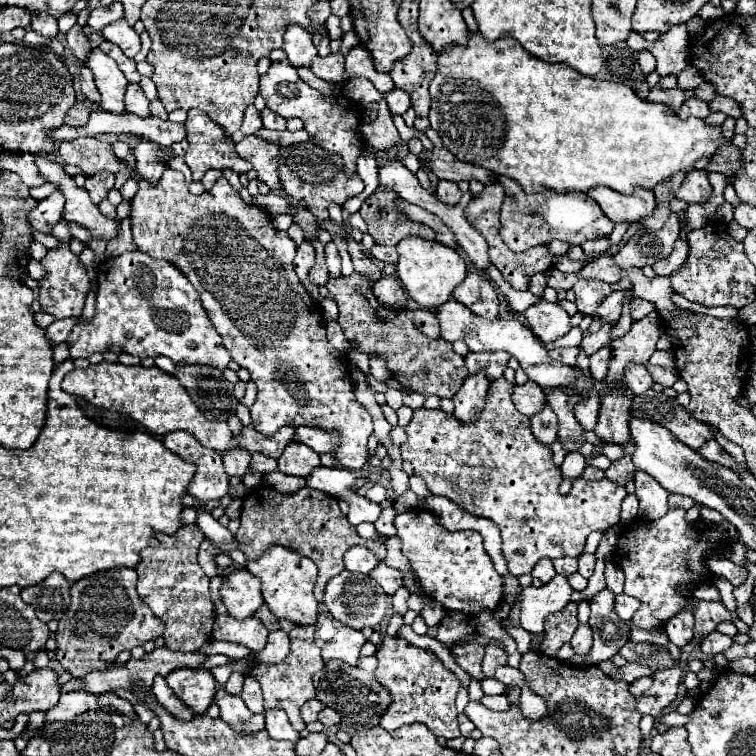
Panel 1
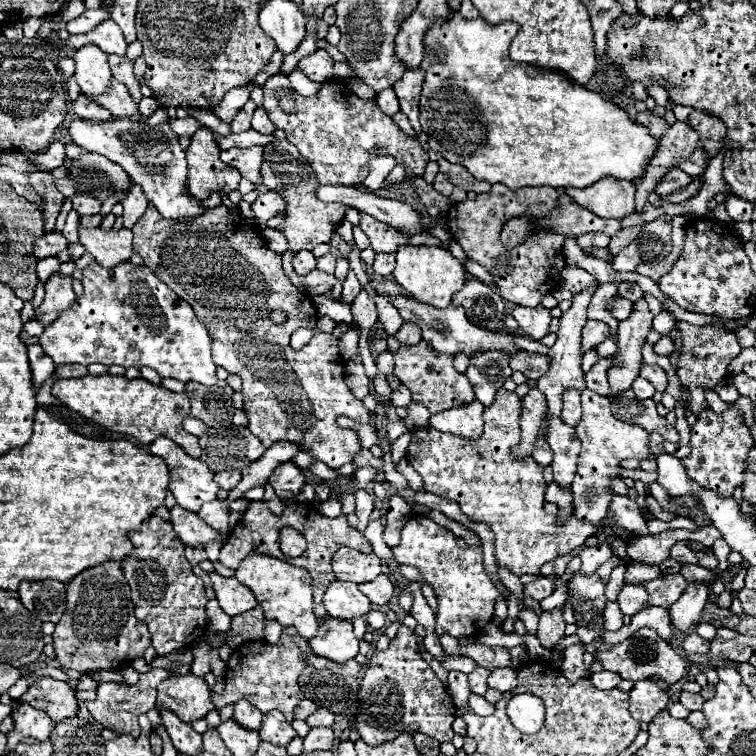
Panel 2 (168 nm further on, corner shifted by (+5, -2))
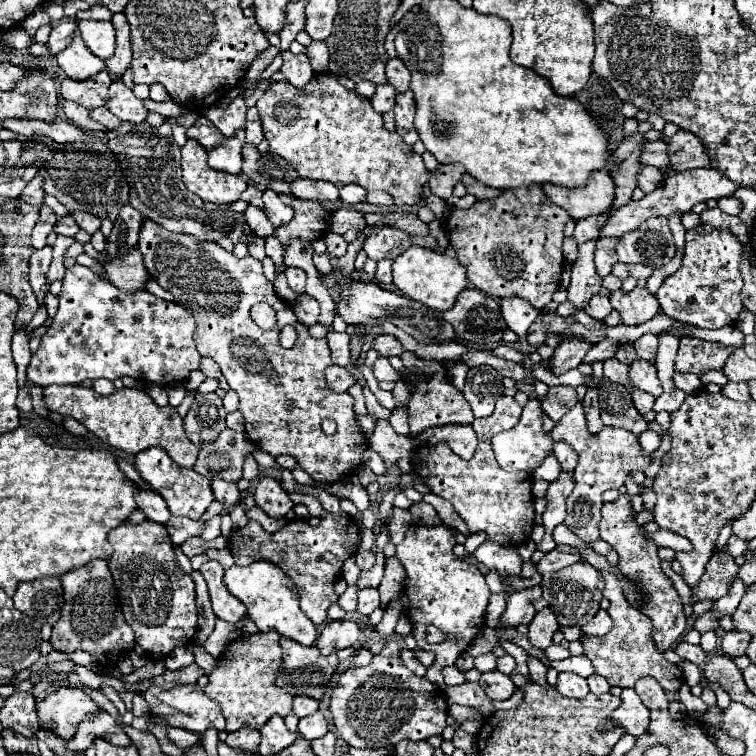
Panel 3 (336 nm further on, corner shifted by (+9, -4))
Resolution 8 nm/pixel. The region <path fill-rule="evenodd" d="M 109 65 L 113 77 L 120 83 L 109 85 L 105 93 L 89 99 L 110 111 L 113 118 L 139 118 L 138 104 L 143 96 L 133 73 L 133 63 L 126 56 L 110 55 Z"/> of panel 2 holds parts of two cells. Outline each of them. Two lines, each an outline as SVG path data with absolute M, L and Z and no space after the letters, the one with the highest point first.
M110 55L109 65L113 77L127 87L134 104L139 104L143 96L140 93L141 86L133 73L133 63L126 56Z
M122 83L109 86L105 93L89 99L110 111L113 118L139 118L138 104L134 104L127 87Z

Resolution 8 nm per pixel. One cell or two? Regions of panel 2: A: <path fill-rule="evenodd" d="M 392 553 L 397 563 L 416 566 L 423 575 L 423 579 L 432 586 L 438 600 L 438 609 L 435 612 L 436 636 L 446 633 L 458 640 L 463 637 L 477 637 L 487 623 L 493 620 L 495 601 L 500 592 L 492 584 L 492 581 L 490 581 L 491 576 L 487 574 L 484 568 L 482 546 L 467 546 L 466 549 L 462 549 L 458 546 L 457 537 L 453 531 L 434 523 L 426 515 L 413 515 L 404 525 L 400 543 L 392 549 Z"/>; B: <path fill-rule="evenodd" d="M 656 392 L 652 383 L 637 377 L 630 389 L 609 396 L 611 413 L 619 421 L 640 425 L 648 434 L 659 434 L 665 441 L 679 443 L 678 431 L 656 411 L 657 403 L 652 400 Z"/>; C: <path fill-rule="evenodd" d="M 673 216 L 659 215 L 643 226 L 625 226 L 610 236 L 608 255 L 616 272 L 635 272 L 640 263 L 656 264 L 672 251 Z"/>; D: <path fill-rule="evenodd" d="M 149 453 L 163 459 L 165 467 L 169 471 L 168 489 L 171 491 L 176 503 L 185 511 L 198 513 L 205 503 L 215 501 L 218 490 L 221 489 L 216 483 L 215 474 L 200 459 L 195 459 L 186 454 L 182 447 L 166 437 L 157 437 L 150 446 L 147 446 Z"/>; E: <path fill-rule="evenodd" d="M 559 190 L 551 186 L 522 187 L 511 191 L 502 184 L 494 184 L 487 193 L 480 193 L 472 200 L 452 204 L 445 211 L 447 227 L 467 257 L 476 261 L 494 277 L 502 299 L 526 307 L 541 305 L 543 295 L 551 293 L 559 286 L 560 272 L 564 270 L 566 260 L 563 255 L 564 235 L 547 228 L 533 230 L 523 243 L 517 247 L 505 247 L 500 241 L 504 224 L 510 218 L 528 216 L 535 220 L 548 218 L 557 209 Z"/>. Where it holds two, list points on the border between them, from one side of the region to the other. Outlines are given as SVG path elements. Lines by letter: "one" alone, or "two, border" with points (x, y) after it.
A: one
B: two, border (631, 387), (631, 390), (638, 398), (651, 399)
C: two, border (641, 226), (633, 239), (613, 260)
D: one
E: one

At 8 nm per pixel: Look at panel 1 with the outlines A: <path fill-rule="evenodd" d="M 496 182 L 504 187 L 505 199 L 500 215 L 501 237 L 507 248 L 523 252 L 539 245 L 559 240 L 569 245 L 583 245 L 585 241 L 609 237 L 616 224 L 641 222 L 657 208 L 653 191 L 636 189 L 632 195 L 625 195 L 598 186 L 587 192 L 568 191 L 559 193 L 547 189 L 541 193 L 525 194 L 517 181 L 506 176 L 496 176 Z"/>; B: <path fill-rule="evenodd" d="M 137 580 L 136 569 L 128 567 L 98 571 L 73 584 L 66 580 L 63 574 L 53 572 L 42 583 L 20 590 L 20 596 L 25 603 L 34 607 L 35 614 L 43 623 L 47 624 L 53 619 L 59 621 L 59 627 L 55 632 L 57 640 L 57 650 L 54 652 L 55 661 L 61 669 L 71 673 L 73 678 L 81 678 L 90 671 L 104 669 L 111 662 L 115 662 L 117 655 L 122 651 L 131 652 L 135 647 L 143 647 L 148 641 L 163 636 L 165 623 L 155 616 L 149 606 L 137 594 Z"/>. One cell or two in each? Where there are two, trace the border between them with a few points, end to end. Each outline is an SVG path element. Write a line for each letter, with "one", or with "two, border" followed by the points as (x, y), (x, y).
A: two, border (585, 192), (600, 208), (615, 224)
B: two, border (72, 584), (69, 588), (70, 601), (68, 607), (64, 614), (57, 619)

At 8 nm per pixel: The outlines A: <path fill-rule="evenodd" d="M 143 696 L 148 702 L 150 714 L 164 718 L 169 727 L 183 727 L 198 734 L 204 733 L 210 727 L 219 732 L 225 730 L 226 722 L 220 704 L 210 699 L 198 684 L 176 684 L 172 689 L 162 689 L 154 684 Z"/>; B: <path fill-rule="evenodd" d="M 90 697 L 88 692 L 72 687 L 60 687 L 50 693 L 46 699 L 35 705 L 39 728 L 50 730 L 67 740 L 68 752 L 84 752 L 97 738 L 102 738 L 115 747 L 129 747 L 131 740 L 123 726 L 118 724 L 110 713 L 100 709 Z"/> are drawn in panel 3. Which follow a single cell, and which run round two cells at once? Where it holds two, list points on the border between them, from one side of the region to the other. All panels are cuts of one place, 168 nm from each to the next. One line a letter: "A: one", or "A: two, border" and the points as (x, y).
A: one
B: two, border (99, 708), (92, 715), (88, 715), (67, 740)

